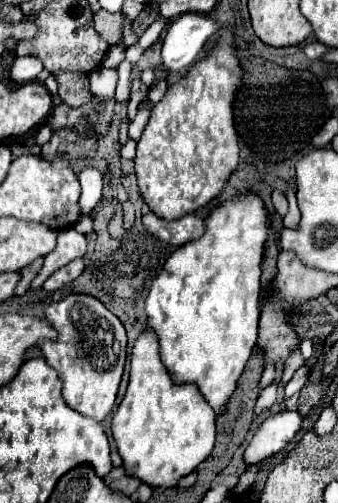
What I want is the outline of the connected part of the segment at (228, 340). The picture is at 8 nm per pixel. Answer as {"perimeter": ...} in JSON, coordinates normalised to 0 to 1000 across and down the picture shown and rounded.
{"perimeter":[[[731,380],[719,392],[660,404],[630,416],[612,431],[607,467],[589,479],[559,479],[536,487],[488,523],[470,551],[453,559],[435,598],[429,622],[447,658],[470,678],[470,706],[500,734],[512,761],[524,765],[583,765],[595,789],[624,805],[636,825],[660,825],[672,817],[672,797],[683,793],[725,722],[743,710],[743,698],[760,682],[760,650],[766,650],[766,555],[772,555],[772,515],[778,487],[790,475],[790,443],[796,427],[778,412],[778,400]]]}

